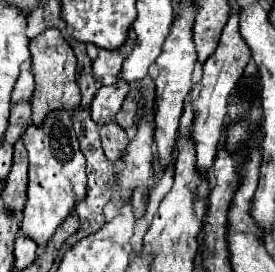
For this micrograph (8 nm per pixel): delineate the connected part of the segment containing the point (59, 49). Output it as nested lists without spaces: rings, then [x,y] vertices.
[[[49,28],[39,34],[29,44],[31,60],[33,60],[33,76],[35,76],[35,92],[33,92],[33,124],[41,126],[49,112],[53,110],[71,110],[75,112],[81,102],[79,86],[75,84],[75,54],[71,46],[65,42],[57,28]]]

